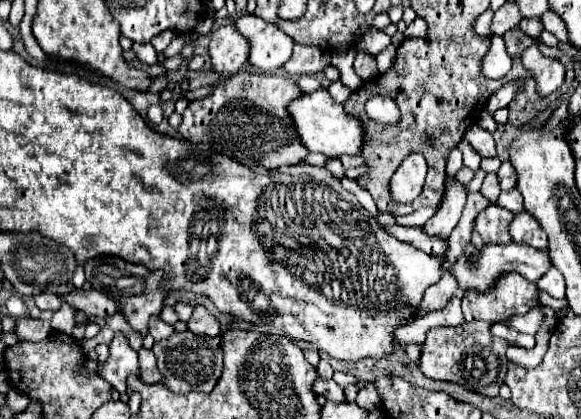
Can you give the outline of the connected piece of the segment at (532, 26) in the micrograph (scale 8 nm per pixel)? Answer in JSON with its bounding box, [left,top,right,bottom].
[518,18,544,38]

